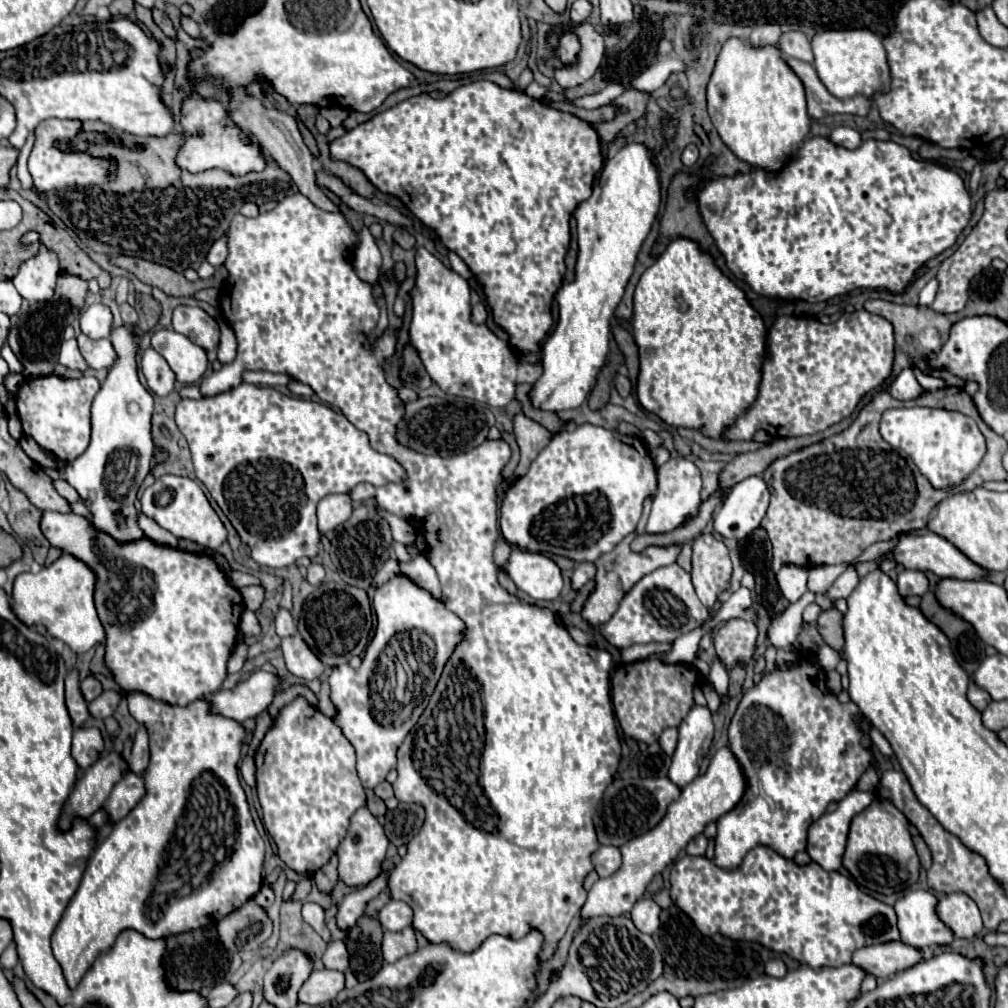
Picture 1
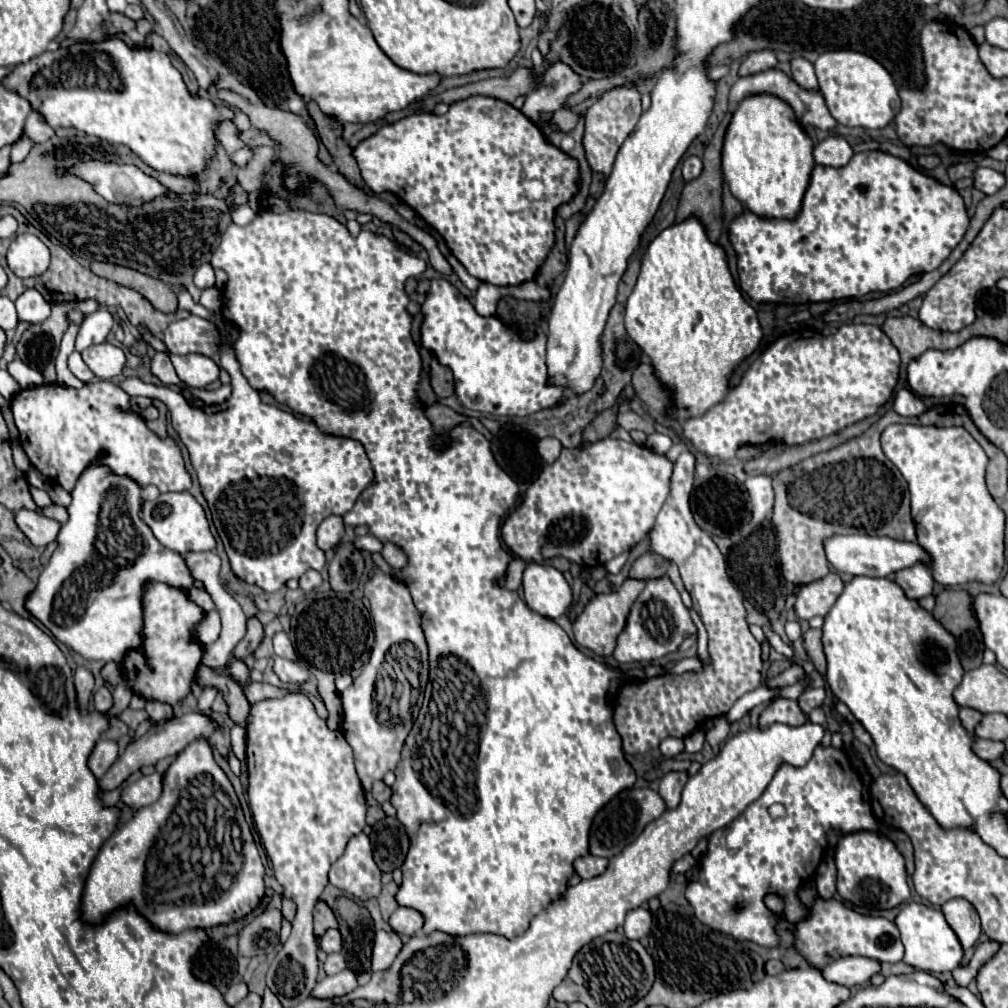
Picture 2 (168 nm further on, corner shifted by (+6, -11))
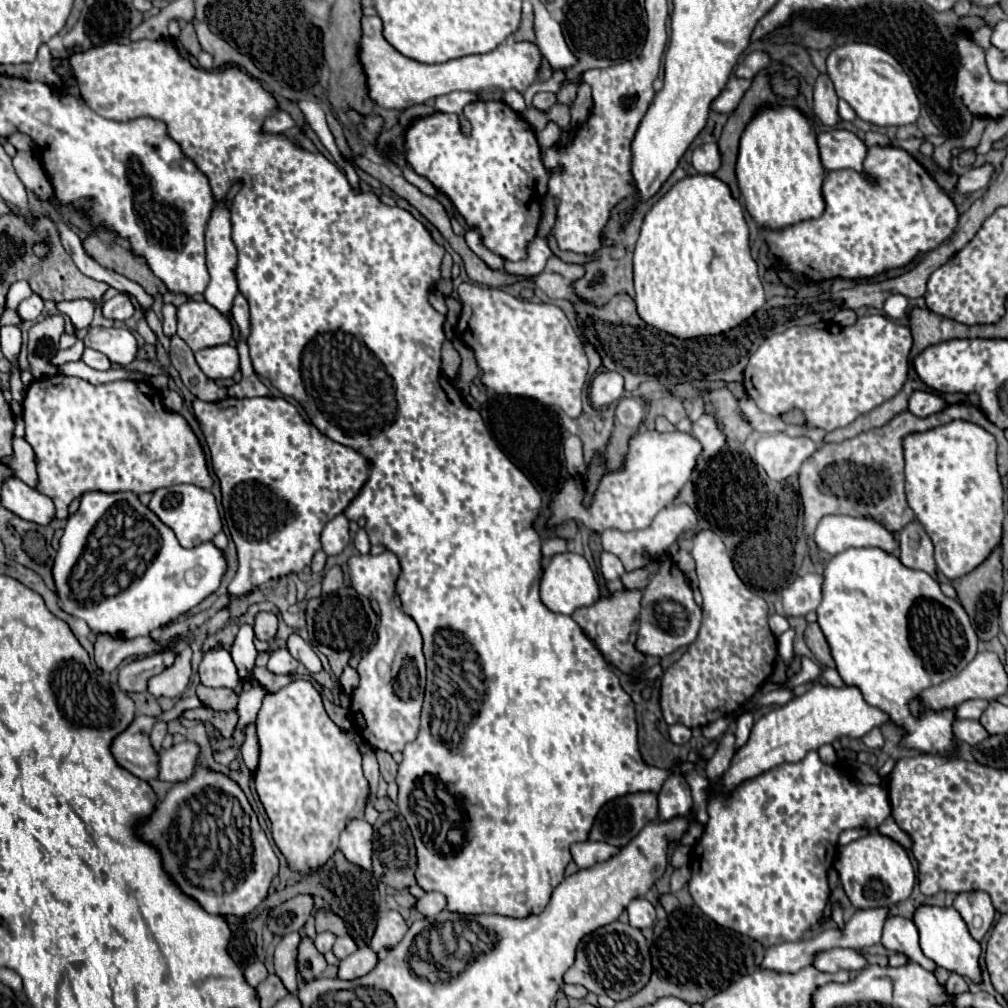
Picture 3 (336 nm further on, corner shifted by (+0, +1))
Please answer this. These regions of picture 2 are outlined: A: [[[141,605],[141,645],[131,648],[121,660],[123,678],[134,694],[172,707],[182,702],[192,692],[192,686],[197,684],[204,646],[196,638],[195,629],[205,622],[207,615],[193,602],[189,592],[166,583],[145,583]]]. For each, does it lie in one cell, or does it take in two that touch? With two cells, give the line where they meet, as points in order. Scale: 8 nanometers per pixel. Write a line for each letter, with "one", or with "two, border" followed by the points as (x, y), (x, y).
A: one

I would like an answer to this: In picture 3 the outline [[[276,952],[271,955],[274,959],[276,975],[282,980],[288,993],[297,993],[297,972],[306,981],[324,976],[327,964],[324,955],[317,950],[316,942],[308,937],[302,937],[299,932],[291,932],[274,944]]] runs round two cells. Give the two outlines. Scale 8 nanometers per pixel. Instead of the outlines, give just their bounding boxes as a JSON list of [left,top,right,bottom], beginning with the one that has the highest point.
[[271,932,300,993],[297,937,329,981]]

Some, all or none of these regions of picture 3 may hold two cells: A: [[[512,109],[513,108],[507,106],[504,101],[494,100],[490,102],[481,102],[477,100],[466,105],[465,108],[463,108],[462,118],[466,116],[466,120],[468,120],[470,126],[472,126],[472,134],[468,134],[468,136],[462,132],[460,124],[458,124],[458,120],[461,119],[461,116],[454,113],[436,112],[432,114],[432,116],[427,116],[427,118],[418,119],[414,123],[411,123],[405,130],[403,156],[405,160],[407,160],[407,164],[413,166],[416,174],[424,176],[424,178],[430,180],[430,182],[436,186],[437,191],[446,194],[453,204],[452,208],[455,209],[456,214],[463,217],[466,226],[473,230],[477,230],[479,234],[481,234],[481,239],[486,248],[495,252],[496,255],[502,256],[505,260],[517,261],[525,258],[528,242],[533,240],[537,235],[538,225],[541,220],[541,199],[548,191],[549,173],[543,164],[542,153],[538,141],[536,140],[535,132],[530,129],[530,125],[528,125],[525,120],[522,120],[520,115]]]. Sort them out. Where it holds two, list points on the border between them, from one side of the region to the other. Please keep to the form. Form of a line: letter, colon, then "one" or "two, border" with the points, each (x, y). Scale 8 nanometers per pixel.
A: one

